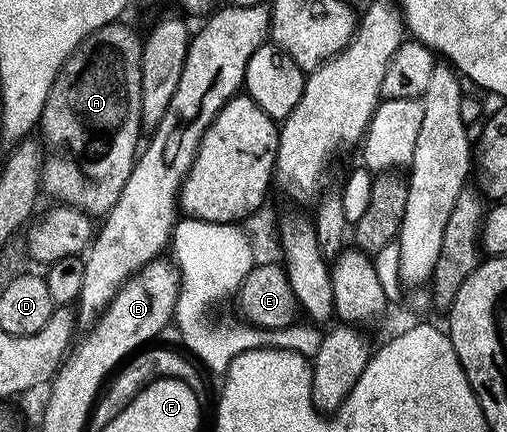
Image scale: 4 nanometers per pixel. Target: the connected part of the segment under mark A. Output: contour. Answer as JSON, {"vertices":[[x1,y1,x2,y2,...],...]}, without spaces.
{"vertices":[[122,23,100,26,67,58,52,82,40,121,41,139,48,149,41,191,91,218,105,217,116,206,140,152,138,135,144,132,141,74,144,40]]}

